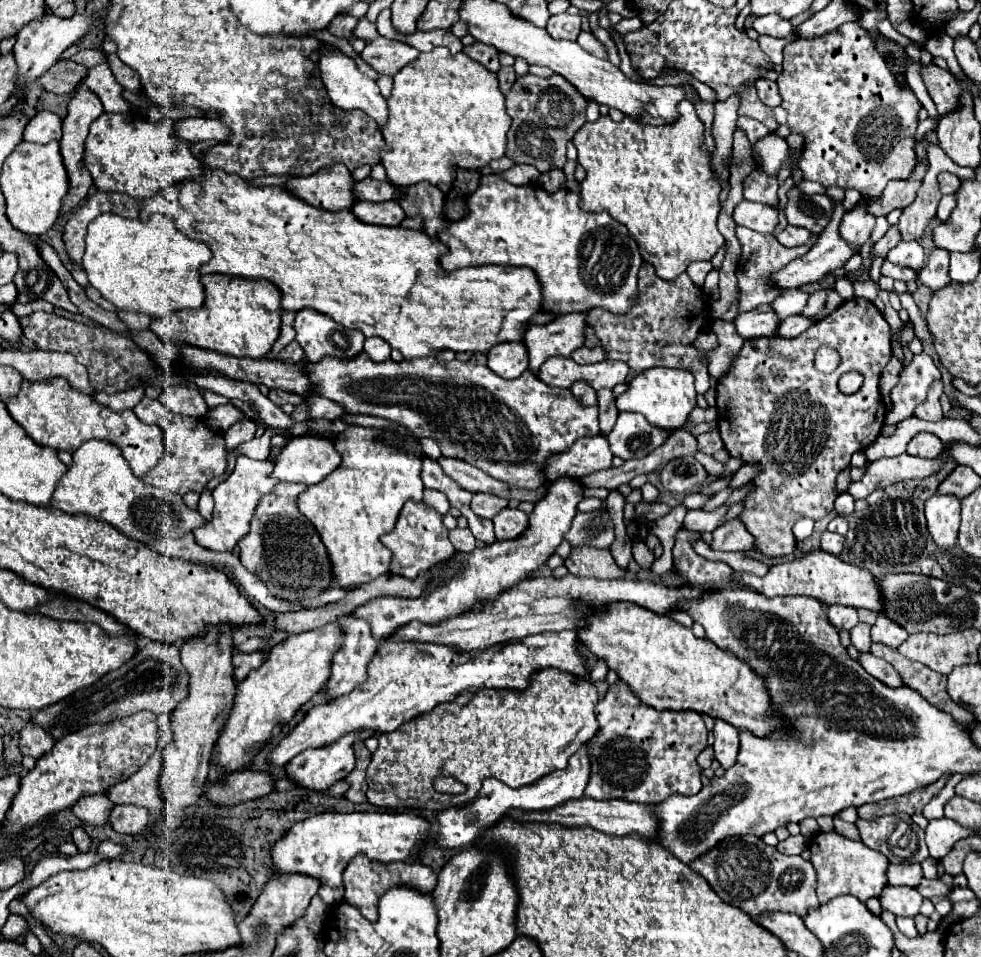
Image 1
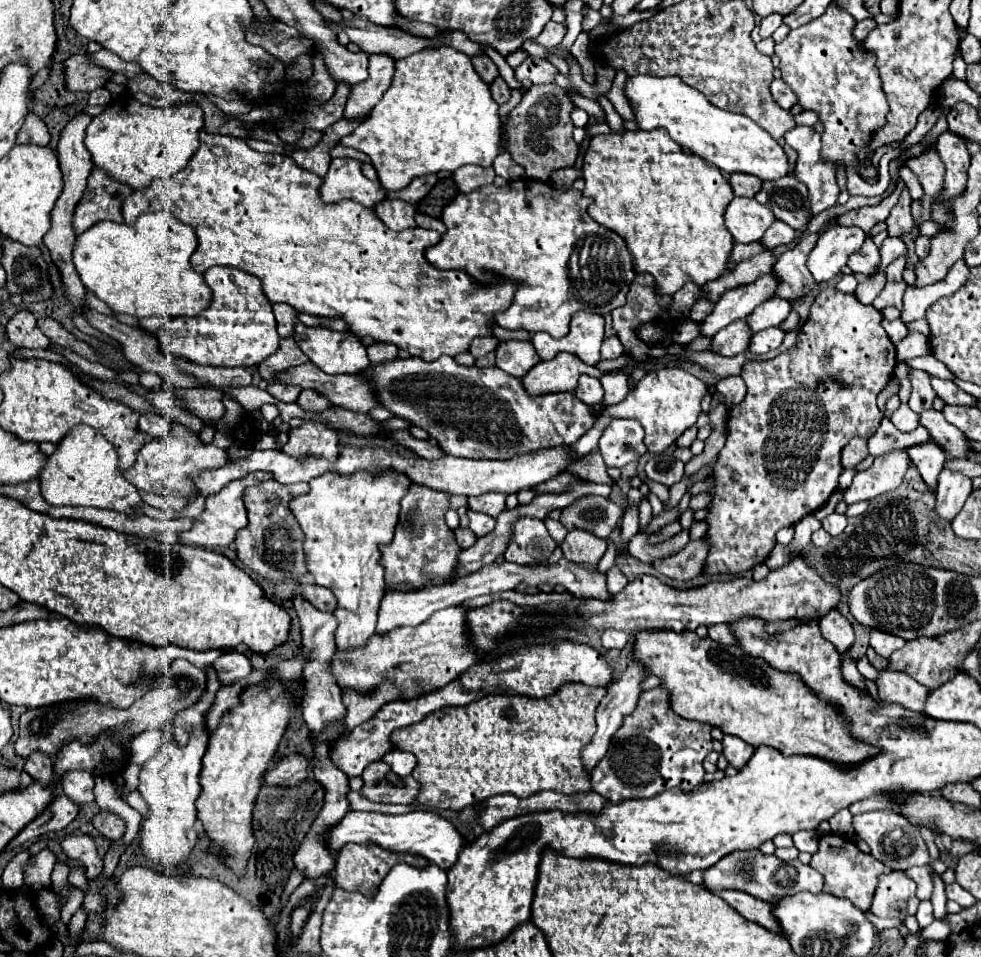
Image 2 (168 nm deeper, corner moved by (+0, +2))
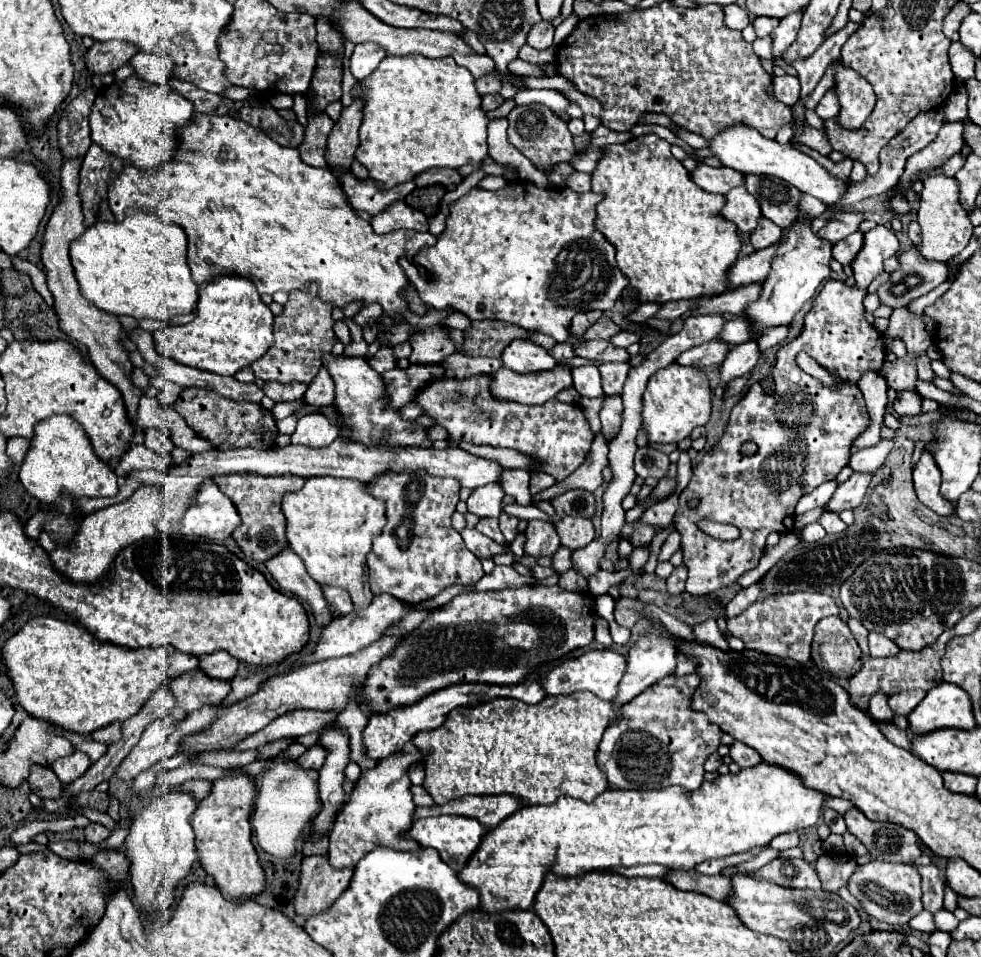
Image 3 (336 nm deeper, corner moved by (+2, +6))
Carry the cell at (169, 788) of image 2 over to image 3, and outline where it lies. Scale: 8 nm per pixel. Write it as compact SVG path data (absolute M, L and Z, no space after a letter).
M161 786L167 792L161 800L149 804L141 814L135 816L131 832L125 840L125 852L131 860L131 884L133 884L133 902L143 914L167 912L175 902L177 884L189 874L195 852L195 834L191 830L191 814L197 808L197 802L179 790L179 786Z

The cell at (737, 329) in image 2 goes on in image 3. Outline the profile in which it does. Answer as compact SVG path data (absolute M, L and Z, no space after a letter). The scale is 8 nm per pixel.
M713 340L701 346L693 346L691 350L685 350L675 362L681 366L711 366L711 364L721 364L727 352L729 346L725 342Z

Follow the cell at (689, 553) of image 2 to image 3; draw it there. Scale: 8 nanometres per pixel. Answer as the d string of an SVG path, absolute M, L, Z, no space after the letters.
M679 566L673 570L673 574L667 578L667 592L677 596L685 590L685 580L687 580L687 570L685 566Z

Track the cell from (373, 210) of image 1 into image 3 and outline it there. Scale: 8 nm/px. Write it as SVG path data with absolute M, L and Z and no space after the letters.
M395 202L389 210L373 216L371 226L377 234L387 234L396 230L415 230L415 232L429 230L425 214L409 208L405 202Z

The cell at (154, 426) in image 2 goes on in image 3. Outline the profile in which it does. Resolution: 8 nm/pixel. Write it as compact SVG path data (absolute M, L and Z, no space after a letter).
M149 428L145 430L145 446L153 452L157 452L159 456L171 454L173 450L173 440L165 430L157 430L157 428Z

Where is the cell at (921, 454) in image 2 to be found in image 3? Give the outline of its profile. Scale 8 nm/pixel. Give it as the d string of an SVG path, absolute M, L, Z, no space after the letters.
M925 450L917 468L913 470L913 482L915 482L915 494L917 498L931 508L935 514L939 516L955 516L955 504L941 498L939 486L941 486L941 472L937 470L935 460L931 458L931 454Z

